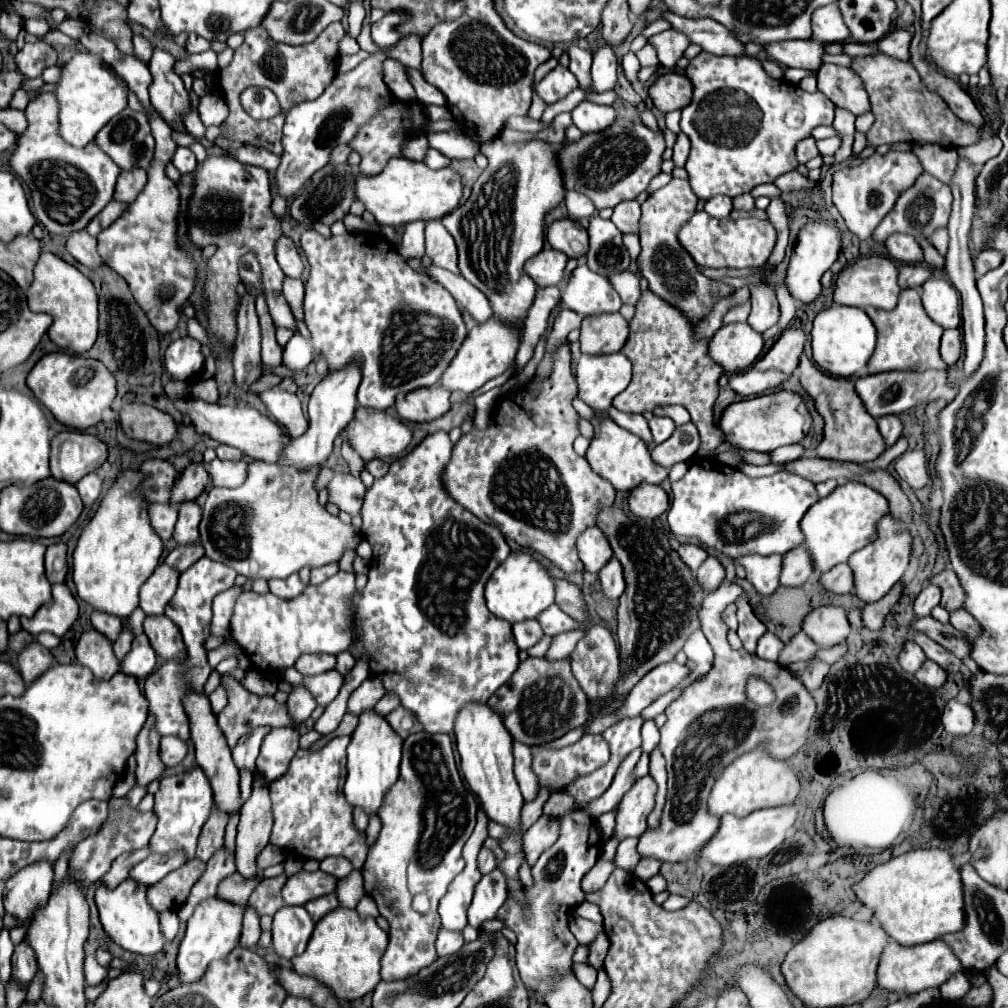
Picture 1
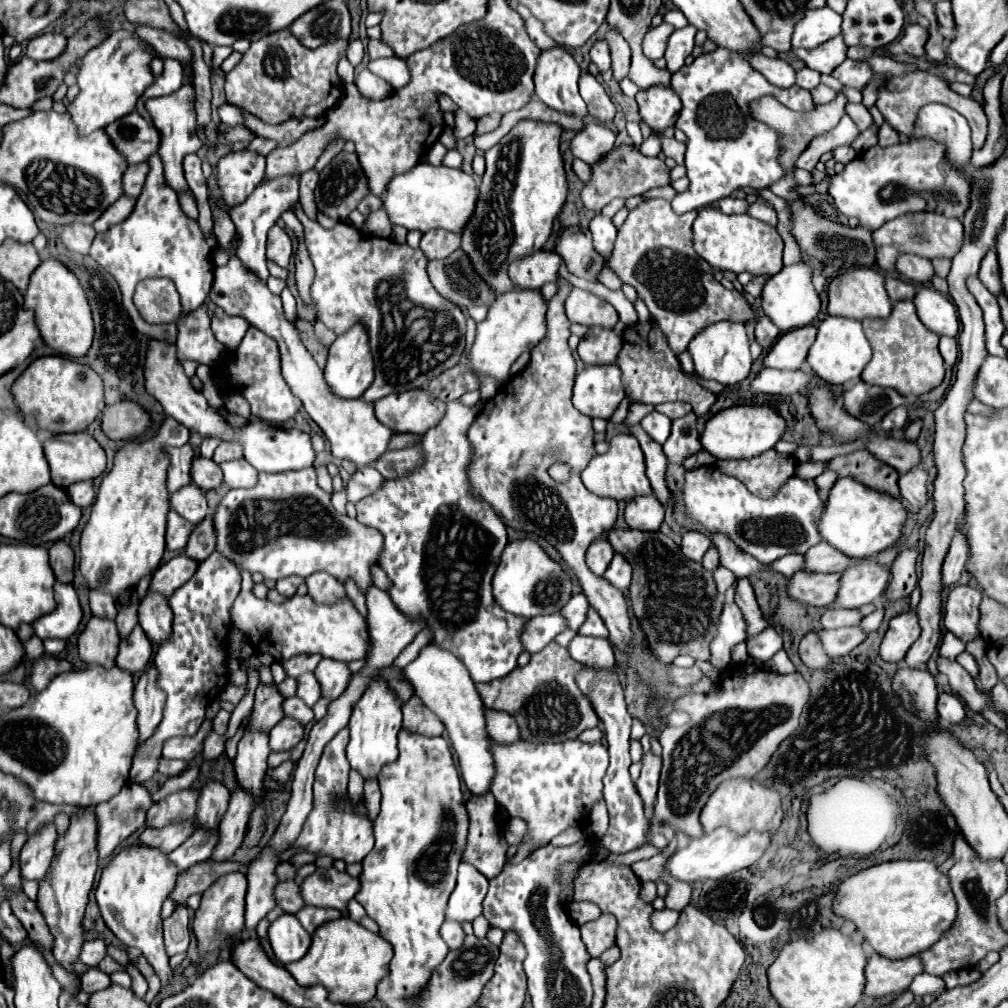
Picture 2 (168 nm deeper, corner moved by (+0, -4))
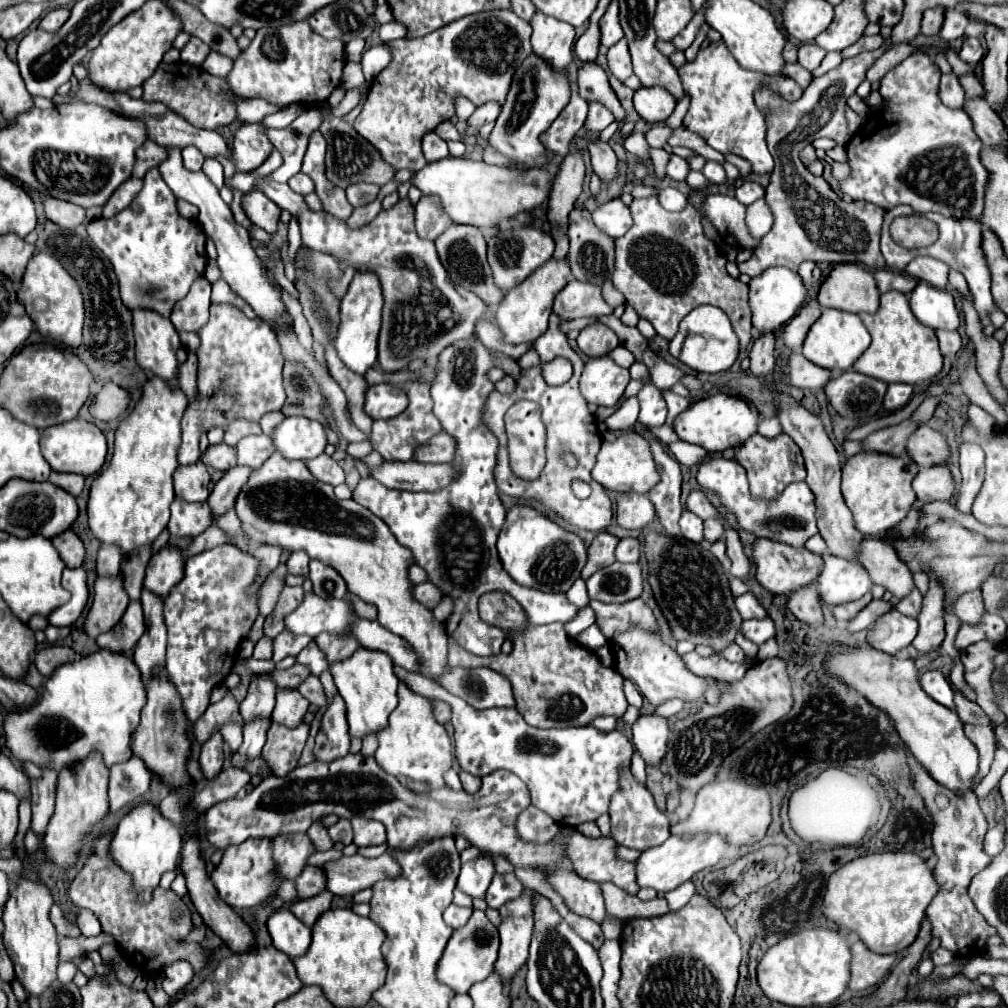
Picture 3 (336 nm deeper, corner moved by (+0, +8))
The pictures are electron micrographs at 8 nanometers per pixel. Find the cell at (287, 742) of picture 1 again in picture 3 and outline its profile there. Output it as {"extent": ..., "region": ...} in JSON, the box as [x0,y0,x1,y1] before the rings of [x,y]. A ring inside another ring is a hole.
{"extent":[272,689,308,727],"region":[[[278,689],[276,707],[272,711],[272,721],[286,727],[296,727],[308,709],[308,701],[296,689]]]}

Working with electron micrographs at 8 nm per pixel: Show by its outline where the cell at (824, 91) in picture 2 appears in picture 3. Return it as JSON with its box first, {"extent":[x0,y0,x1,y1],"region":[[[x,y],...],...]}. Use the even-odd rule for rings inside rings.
{"extent":[812,51,842,77],"region":[[[830,51],[830,53],[826,53],[824,61],[820,63],[820,67],[812,71],[812,75],[814,75],[814,77],[818,77],[818,75],[826,73],[828,69],[834,69],[834,67],[838,67],[838,65],[840,65],[840,61],[842,61],[842,55],[840,55],[838,51],[836,51],[836,53],[834,53],[834,51]]]}

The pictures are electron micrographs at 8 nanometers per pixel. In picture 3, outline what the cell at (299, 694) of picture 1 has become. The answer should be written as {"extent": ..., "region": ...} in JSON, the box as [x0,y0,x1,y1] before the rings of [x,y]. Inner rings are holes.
{"extent":[296,641,328,675],"region":[[[310,641],[308,647],[304,647],[304,649],[300,651],[300,655],[296,657],[296,661],[298,661],[298,663],[304,663],[306,667],[310,667],[310,671],[312,671],[314,675],[320,675],[322,671],[328,669],[326,655],[324,655],[324,651],[316,645],[316,641]]]}

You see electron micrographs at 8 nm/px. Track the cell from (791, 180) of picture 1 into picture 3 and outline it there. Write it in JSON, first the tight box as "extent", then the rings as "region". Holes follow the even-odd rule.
{"extent":[840,53,988,219],"region":[[[912,53],[880,79],[880,95],[884,109],[872,111],[864,127],[848,141],[848,163],[852,175],[840,183],[842,193],[852,199],[870,201],[882,209],[910,205],[916,213],[940,213],[952,219],[980,219],[984,211],[984,193],[988,185],[988,169],[980,161],[982,143],[972,131],[972,121],[966,111],[946,107],[938,97],[940,69],[926,53]]]}

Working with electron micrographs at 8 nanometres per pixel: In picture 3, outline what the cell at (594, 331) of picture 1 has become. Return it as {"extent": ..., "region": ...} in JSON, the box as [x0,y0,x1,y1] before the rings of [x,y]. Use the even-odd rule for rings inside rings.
{"extent":[576,323,620,357],"region":[[[594,323],[580,331],[576,343],[588,357],[602,357],[616,349],[620,341],[610,327],[606,327],[604,323]]]}

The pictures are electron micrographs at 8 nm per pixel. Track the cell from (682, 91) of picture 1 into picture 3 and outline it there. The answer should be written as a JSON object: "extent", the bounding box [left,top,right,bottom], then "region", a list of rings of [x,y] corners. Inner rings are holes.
{"extent":[632,87,676,123],"region":[[[640,87],[634,93],[632,103],[636,113],[648,123],[666,121],[676,107],[676,101],[668,91],[664,91],[664,87]]]}

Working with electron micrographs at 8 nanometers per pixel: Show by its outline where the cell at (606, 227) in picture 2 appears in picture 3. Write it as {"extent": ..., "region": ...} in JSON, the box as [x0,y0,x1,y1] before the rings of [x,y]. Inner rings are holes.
{"extent":[594,199,632,239],"region":[[[612,199],[604,205],[600,205],[594,213],[594,223],[612,239],[622,237],[632,227],[632,215],[630,207],[622,203],[622,199]]]}

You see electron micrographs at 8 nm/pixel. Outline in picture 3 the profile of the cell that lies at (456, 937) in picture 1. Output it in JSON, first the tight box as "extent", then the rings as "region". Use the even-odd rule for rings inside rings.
{"extent":[444,903,472,929],"region":[[[452,903],[452,905],[444,911],[444,921],[446,921],[450,927],[458,929],[458,927],[466,925],[466,921],[470,919],[470,915],[472,915],[472,907],[458,907],[458,905]]]}

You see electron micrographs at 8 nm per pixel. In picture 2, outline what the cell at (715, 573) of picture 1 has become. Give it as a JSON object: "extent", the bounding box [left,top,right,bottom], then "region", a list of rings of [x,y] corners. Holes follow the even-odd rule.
{"extent":[702,547,718,571],"region":[[[710,547],[708,551],[706,551],[706,555],[704,555],[704,559],[702,559],[702,565],[704,565],[704,569],[708,569],[708,571],[716,571],[718,569],[718,551],[716,551],[716,547]]]}

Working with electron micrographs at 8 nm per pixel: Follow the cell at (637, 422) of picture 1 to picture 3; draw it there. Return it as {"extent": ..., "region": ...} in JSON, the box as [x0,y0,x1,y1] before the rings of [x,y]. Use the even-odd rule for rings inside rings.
{"extent":[648,439,682,535],"region":[[[654,439],[650,441],[650,449],[660,473],[660,483],[654,485],[648,493],[648,499],[652,501],[656,509],[656,519],[664,527],[668,535],[678,535],[680,525],[678,519],[682,515],[682,503],[680,503],[680,465],[676,463],[674,457],[666,453],[666,449]]]}

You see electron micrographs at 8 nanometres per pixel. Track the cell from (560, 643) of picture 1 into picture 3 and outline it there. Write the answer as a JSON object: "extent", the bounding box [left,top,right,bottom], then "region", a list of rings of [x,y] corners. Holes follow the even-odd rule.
{"extent":[576,625,606,651],"region":[[[590,625],[586,631],[582,631],[582,633],[578,635],[576,641],[582,643],[584,647],[592,649],[592,651],[596,651],[596,649],[602,647],[602,645],[606,645],[606,639],[604,639],[604,635],[602,635],[602,631],[600,631],[598,625]]]}

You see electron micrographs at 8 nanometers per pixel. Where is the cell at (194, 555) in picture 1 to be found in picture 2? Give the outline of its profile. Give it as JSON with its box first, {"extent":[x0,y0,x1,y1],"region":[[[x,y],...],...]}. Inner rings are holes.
{"extent":[184,517,216,563],"region":[[[206,517],[198,527],[194,527],[188,539],[188,545],[184,549],[184,555],[200,563],[214,551],[214,543],[216,543],[216,537],[212,535],[212,517]]]}

